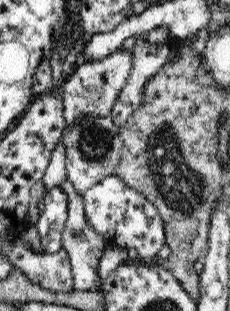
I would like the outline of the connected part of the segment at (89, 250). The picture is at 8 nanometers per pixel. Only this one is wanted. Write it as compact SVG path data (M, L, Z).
M66 179L63 183L60 183L59 186L67 196L68 218L66 219L66 225L63 231L63 249L67 251L70 257L73 281L75 284L74 290L98 291L95 285L96 269L101 259L100 255L108 248L104 245L101 237L86 224L83 198L75 191L73 184Z

